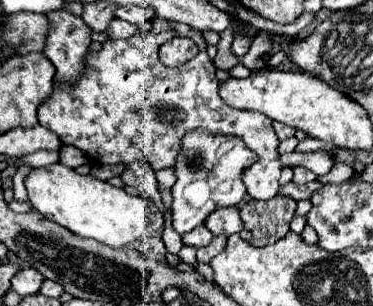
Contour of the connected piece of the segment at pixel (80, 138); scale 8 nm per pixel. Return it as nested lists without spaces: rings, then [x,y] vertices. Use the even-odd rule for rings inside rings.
[[[155,18],[153,28],[149,32],[137,32],[131,38],[125,40],[107,40],[103,44],[103,50],[87,54],[87,70],[83,78],[71,88],[65,90],[65,86],[55,86],[53,94],[39,106],[39,124],[53,130],[63,144],[71,144],[79,148],[91,162],[95,164],[123,164],[131,166],[133,162],[145,160],[151,164],[153,170],[173,168],[177,154],[181,152],[181,144],[185,134],[193,130],[203,130],[209,134],[227,134],[243,138],[245,146],[257,154],[257,162],[253,162],[245,172],[241,174],[241,180],[247,188],[247,194],[253,200],[269,200],[279,190],[279,174],[281,174],[281,154],[279,154],[279,138],[271,126],[271,120],[265,118],[265,114],[259,112],[245,112],[245,110],[233,110],[223,102],[219,96],[221,82],[217,80],[217,68],[207,56],[207,44],[203,34],[197,34],[191,26],[177,26],[175,22],[169,22],[165,18]],[[175,36],[187,36],[197,42],[199,54],[193,58],[193,62],[187,62],[181,68],[165,68],[159,62],[159,46]]]

